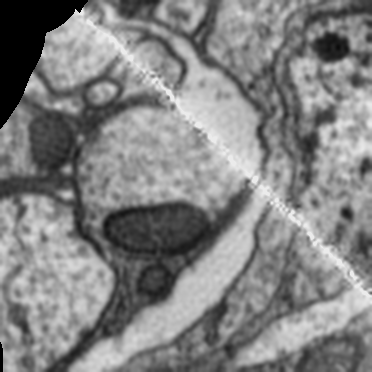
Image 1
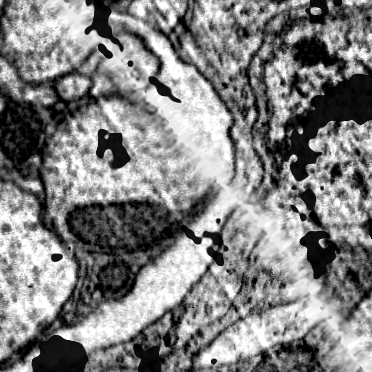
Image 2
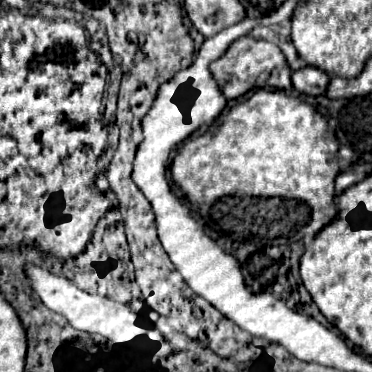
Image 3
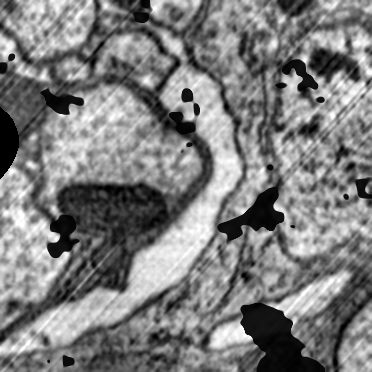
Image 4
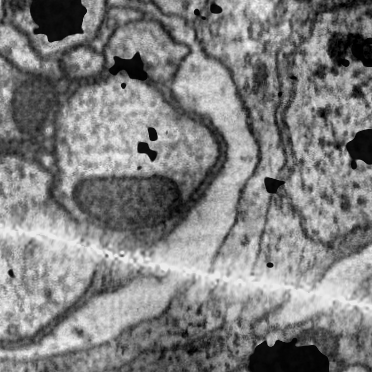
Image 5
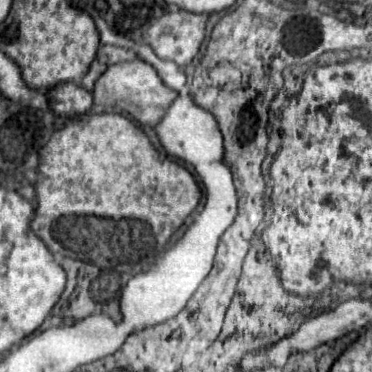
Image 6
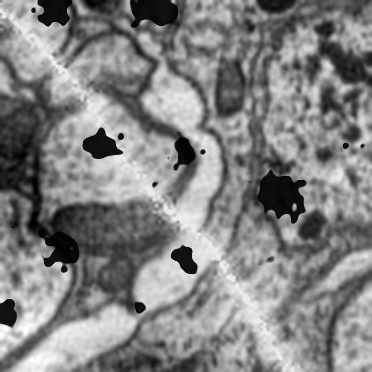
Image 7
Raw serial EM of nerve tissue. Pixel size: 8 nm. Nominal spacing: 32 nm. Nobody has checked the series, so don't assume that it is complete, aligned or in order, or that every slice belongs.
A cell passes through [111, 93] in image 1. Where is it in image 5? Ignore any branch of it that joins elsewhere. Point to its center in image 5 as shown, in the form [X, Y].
[80, 63]

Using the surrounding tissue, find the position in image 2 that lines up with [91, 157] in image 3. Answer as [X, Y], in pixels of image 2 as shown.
[277, 155]

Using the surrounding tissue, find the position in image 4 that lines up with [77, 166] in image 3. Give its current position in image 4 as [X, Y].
[300, 170]

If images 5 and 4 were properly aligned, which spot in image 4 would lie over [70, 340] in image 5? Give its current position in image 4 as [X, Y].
[30, 343]

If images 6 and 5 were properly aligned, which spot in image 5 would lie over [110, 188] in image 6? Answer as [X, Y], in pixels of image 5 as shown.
[128, 149]

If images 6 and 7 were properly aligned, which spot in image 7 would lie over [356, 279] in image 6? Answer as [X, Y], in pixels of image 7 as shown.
[353, 230]

